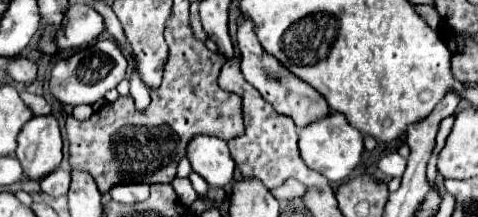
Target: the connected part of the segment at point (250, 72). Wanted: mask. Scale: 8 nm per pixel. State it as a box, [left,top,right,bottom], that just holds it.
[237,16,331,128]

